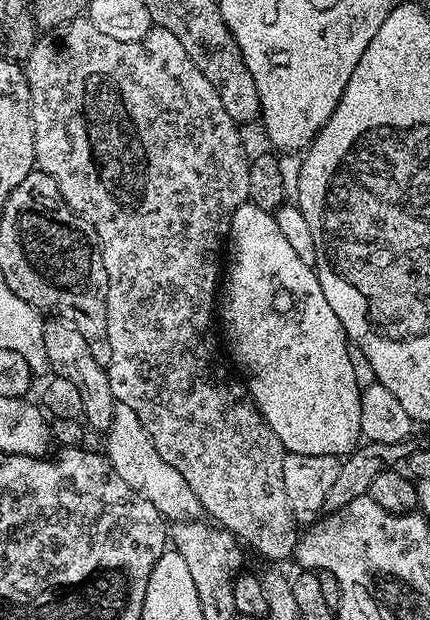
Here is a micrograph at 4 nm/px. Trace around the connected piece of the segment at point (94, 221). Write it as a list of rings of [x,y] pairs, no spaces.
[[[79,17],[70,23],[57,27],[55,31],[43,34],[34,44],[32,53],[24,60],[26,80],[30,86],[30,116],[34,130],[36,153],[34,161],[37,170],[48,173],[56,181],[64,201],[92,229],[98,238],[98,248],[104,261],[104,273],[108,273],[108,345],[112,345],[112,361],[106,368],[106,375],[112,385],[115,400],[129,405],[136,412],[136,417],[144,425],[144,429],[152,437],[160,457],[188,481],[188,489],[196,493],[203,512],[217,526],[231,531],[235,539],[241,541],[247,548],[259,551],[266,559],[290,559],[293,556],[300,538],[300,525],[292,513],[292,505],[288,505],[288,493],[284,489],[284,457],[287,450],[283,447],[280,437],[272,433],[272,429],[264,421],[264,417],[254,406],[250,392],[241,378],[234,379],[235,372],[222,364],[218,356],[220,343],[214,340],[214,331],[210,326],[216,323],[216,296],[220,291],[218,274],[222,271],[222,239],[230,234],[230,222],[240,209],[240,205],[248,202],[249,167],[251,160],[246,157],[246,147],[242,144],[239,124],[228,117],[228,109],[224,109],[224,101],[220,101],[220,93],[196,69],[196,61],[188,57],[180,40],[168,33],[168,29],[154,27],[140,41],[115,41],[92,25],[89,17]]]

